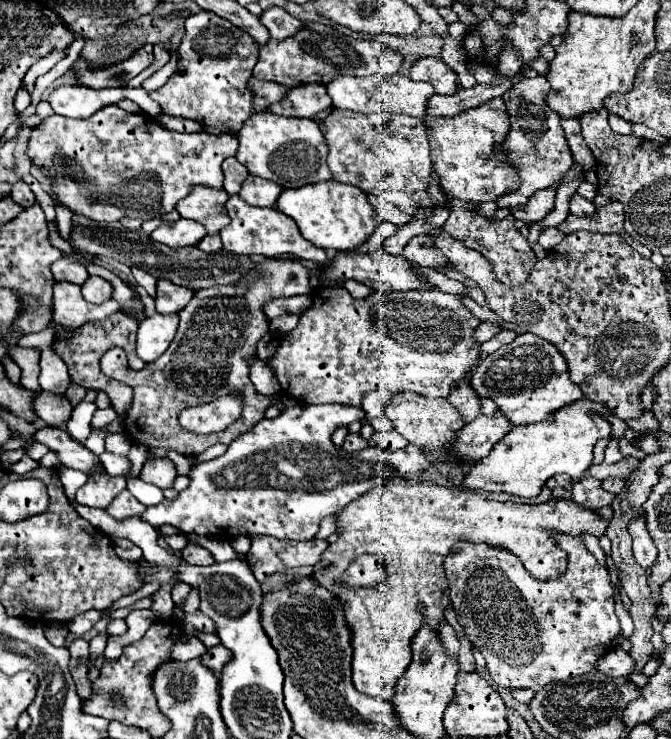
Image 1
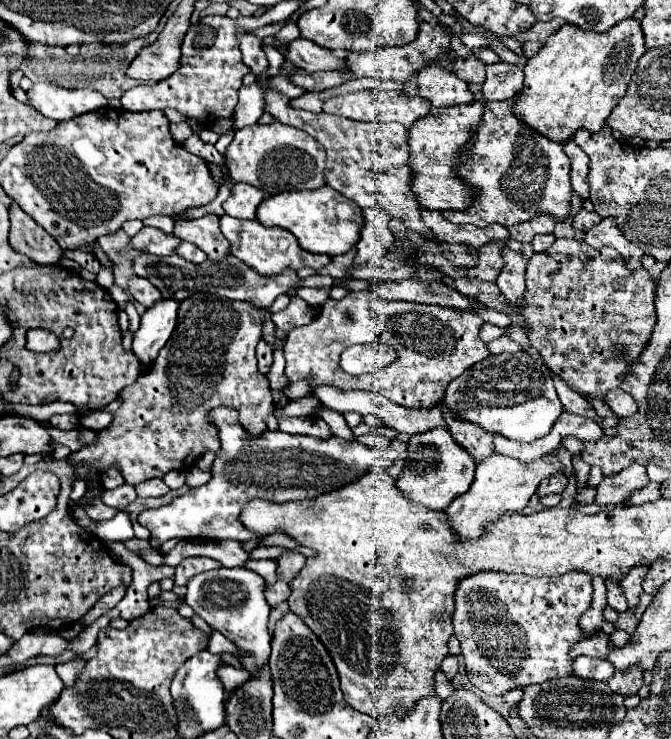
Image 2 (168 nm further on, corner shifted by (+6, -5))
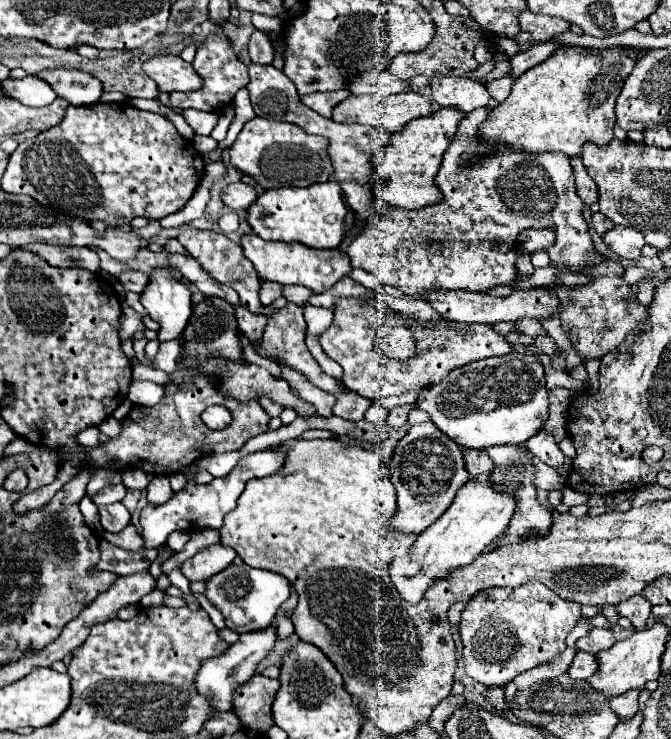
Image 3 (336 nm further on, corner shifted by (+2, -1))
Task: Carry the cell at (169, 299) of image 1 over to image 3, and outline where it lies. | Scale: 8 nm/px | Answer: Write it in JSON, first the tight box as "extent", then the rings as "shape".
{"extent":[120,271,148,293],"shape":[[[124,271],[120,275],[120,283],[124,285],[126,291],[140,293],[140,291],[144,291],[144,287],[148,287],[148,275],[140,273],[140,271]]]}

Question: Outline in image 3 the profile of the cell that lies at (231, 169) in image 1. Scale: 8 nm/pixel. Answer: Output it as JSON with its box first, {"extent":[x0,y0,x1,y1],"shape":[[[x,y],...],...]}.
{"extent":[192,135,218,155],"shape":[[[194,135],[192,145],[194,145],[194,149],[196,149],[196,151],[200,151],[202,155],[212,153],[212,151],[218,147],[218,143],[216,143],[212,137],[204,137],[204,135]]]}

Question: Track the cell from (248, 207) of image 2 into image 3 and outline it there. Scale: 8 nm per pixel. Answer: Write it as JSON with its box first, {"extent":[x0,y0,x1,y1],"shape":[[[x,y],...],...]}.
{"extent":[222,183,258,209],"shape":[[[234,183],[234,185],[228,185],[224,189],[224,195],[222,195],[222,201],[232,207],[232,209],[248,209],[254,201],[258,199],[258,191],[252,187],[252,185],[244,185],[244,183]]]}

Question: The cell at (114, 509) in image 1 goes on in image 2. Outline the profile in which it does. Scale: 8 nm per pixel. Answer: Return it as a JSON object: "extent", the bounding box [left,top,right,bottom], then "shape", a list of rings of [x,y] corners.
{"extent":[102,483,136,509],"shape":[[[124,483],[124,485],[120,485],[112,491],[104,491],[104,495],[102,495],[102,503],[110,505],[110,507],[116,507],[116,509],[124,509],[134,499],[136,499],[136,491],[128,483]]]}

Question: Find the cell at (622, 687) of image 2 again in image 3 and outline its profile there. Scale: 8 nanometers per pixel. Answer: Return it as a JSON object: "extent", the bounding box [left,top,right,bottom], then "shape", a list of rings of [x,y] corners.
{"extent":[612,689,640,721],"shape":[[[632,689],[632,691],[626,691],[624,695],[612,697],[612,711],[620,717],[620,721],[630,719],[638,711],[638,695],[640,695],[640,689]]]}

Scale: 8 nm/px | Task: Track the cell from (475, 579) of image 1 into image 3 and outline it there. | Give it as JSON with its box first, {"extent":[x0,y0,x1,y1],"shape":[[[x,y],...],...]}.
{"extent":[460,581,582,687],"shape":[[[532,581],[530,585],[520,585],[516,589],[494,587],[488,591],[480,591],[480,595],[474,595],[466,603],[460,621],[460,635],[464,643],[462,659],[466,675],[470,675],[474,681],[486,687],[506,687],[516,675],[530,671],[542,663],[548,663],[558,653],[562,653],[566,649],[566,635],[574,629],[580,617],[582,617],[580,603],[560,599],[560,595],[552,593],[552,589],[544,587],[544,583]]]}

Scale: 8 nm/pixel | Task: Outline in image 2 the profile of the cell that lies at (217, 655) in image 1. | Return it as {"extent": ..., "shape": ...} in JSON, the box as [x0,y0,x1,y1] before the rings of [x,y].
{"extent":[218,665,248,693],"shape":[[[222,665],[220,671],[218,671],[222,683],[224,683],[224,689],[226,693],[234,693],[238,687],[242,687],[246,681],[248,681],[248,673],[246,671],[240,671],[240,669],[234,669],[232,665]]]}

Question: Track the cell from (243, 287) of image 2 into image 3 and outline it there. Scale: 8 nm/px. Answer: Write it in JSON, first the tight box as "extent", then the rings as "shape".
{"extent":[260,281,282,307],"shape":[[[262,281],[262,285],[260,285],[260,301],[268,307],[268,305],[272,305],[278,297],[282,297],[282,285],[280,285],[280,283]]]}

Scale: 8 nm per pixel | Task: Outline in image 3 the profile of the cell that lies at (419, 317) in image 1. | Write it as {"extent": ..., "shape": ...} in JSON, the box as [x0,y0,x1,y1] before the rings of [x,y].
{"extent":[318,297,512,401],"shape":[[[376,297],[340,299],[340,303],[336,303],[332,325],[318,337],[326,355],[342,365],[344,369],[342,381],[346,383],[346,387],[370,401],[378,401],[388,395],[422,391],[428,385],[440,383],[456,367],[462,367],[466,363],[480,361],[486,357],[506,355],[512,351],[506,339],[494,333],[492,327],[486,323],[464,325],[464,323],[452,323],[452,321],[416,321],[410,315],[390,309],[390,315],[400,315],[400,319],[408,319],[408,331],[412,331],[412,337],[416,339],[416,359],[408,359],[408,361],[384,359],[384,355],[380,355],[374,349],[376,327],[380,327],[384,319],[384,313],[380,311],[380,307],[382,307],[382,301]]]}

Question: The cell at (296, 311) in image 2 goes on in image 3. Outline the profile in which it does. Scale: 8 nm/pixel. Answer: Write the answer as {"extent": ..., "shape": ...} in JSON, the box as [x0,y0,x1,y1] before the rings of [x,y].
{"extent":[260,303,348,395],"shape":[[[288,303],[286,307],[282,307],[280,311],[272,313],[268,317],[268,325],[266,325],[266,331],[264,331],[264,347],[266,349],[260,349],[260,353],[264,357],[270,357],[270,359],[276,359],[280,357],[284,363],[288,363],[290,367],[298,369],[300,373],[304,373],[316,387],[336,395],[336,393],[342,393],[342,391],[348,391],[348,387],[344,387],[342,381],[322,373],[322,369],[318,367],[318,363],[314,361],[314,357],[310,355],[306,343],[304,343],[304,337],[306,337],[306,321],[304,321],[304,311],[300,305],[296,303]]]}

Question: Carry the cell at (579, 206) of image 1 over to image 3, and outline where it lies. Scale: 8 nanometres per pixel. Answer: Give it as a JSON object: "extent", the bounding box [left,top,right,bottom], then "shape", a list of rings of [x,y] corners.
{"extent":[590,213,614,235],"shape":[[[592,213],[590,223],[592,223],[592,227],[594,227],[594,231],[596,231],[598,235],[604,235],[608,229],[614,227],[612,221],[610,221],[606,215],[602,215],[602,213]]]}

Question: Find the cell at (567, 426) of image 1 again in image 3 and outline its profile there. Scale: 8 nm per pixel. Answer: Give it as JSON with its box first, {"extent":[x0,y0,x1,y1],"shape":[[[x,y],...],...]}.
{"extent":[390,473,516,603],"shape":[[[490,473],[484,479],[464,483],[456,493],[450,509],[436,519],[424,535],[418,535],[412,555],[396,557],[390,563],[390,579],[398,593],[408,603],[418,603],[434,579],[448,577],[456,567],[468,565],[476,555],[484,553],[492,541],[496,541],[508,527],[510,517],[516,511],[516,497],[510,491],[496,491],[490,481]]]}

